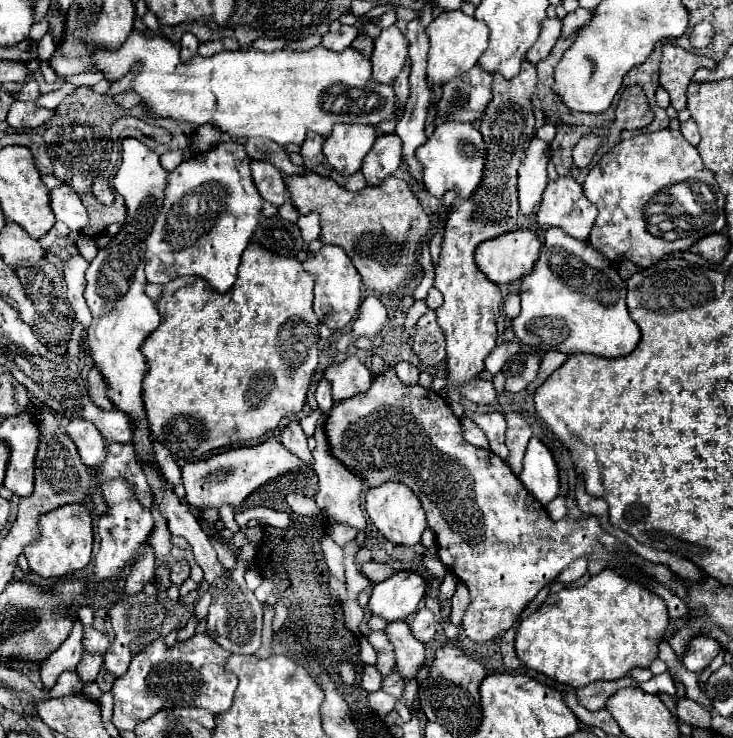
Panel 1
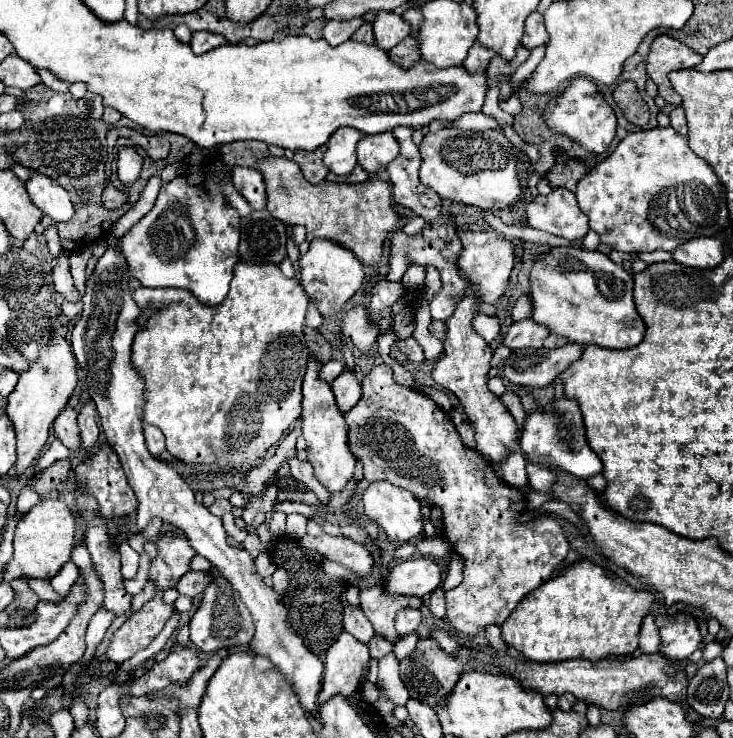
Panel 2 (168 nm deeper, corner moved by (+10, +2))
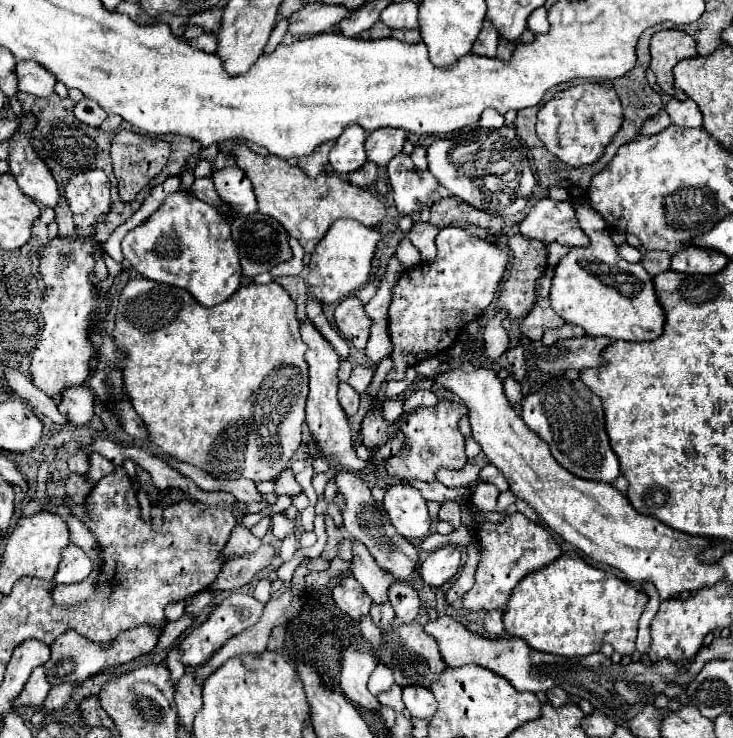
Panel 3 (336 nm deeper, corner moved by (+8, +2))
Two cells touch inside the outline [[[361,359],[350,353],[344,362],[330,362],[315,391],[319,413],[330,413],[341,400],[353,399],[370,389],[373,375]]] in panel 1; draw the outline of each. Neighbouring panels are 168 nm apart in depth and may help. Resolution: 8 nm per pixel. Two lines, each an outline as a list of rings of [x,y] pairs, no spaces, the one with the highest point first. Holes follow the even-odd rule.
[[[350,353],[344,362],[330,362],[324,369],[324,376],[330,380],[331,393],[335,403],[353,399],[370,389],[373,375],[361,359]]]
[[[325,376],[319,380],[317,384],[317,388],[315,391],[315,397],[318,403],[318,411],[319,413],[330,413],[332,410],[335,400],[333,400],[332,393],[331,393],[331,382],[327,380]]]

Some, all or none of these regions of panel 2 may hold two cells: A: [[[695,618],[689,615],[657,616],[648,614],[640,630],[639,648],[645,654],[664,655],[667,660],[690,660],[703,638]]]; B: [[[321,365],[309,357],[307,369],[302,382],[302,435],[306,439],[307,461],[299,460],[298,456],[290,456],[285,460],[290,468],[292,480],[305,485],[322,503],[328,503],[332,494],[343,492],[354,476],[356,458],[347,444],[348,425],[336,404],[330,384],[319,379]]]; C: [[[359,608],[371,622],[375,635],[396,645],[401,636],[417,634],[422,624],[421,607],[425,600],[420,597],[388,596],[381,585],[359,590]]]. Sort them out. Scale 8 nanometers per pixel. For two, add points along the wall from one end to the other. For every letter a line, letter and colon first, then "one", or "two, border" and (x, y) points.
A: two, border (655, 618), (654, 622), (660, 638), (659, 651)
B: two, border (307, 460), (312, 466), (313, 475), (327, 489), (330, 495)
C: two, border (419, 609), (405, 607), (395, 616), (394, 627), (400, 636)

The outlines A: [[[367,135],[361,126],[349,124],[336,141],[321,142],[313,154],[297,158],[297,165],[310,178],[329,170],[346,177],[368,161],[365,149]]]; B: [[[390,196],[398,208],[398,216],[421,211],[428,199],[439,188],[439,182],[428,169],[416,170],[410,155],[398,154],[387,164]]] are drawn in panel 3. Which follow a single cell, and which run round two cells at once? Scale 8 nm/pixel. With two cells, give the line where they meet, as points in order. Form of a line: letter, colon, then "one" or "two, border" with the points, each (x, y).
A: two, border (335, 141), (328, 153), (328, 166), (330, 169)
B: one

